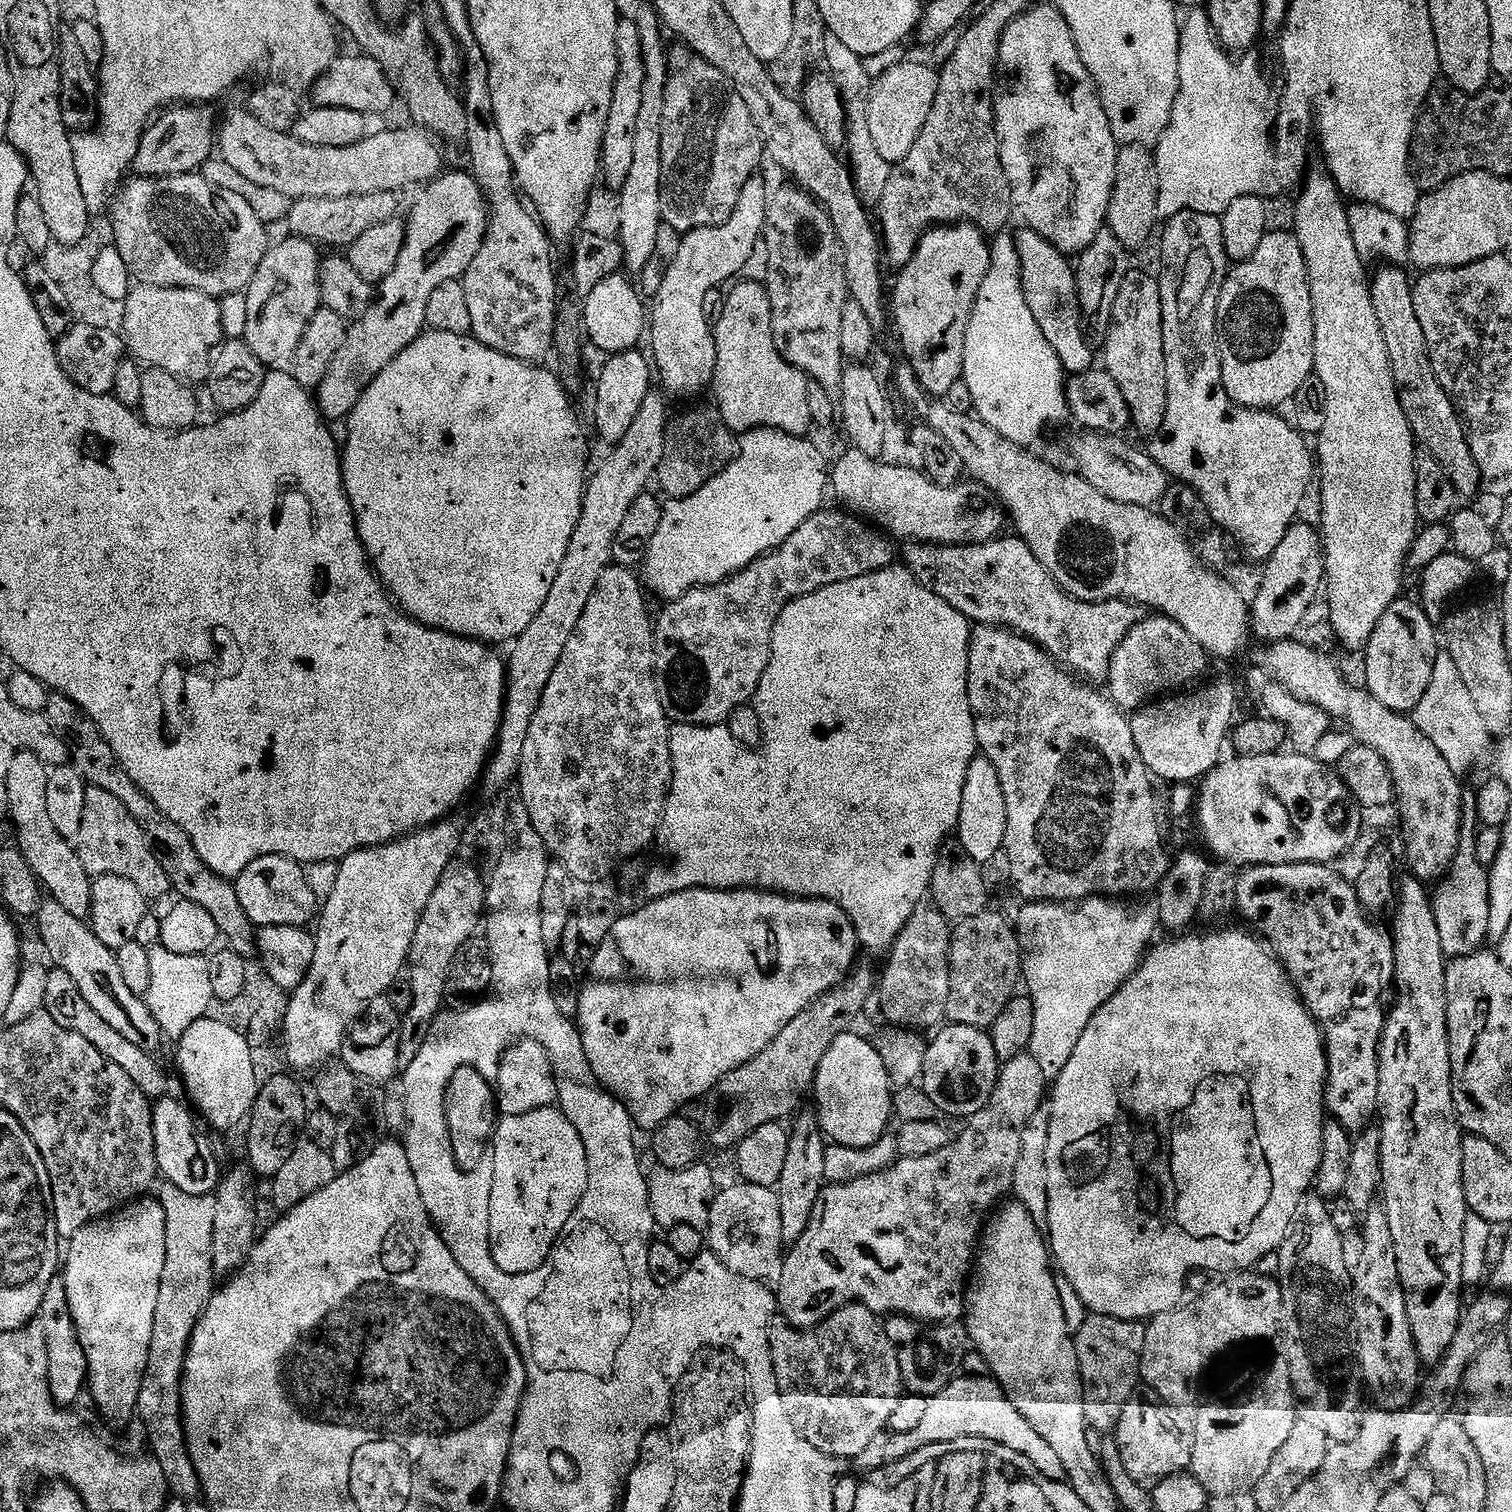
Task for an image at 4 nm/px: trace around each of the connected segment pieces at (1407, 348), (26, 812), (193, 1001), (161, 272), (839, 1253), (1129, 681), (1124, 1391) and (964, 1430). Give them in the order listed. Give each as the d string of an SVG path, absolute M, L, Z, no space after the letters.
M1403 267L1377 268L1380 269L1373 271L1370 276L1374 314L1378 317L1378 326L1382 326L1382 342L1386 342L1386 354L1398 402L1402 402L1402 414L1406 414L1406 422L1410 422L1410 430L1422 445L1423 451L1435 458L1450 478L1457 497L1464 498L1479 493L1480 467L1464 431L1464 422L1446 390L1442 390L1438 374L1434 374L1426 346L1426 334L1422 334L1422 325L1418 323L1418 314L1414 311L1413 281L1408 281Z
M17 751L8 764L8 812L16 823L14 840L33 874L40 881L43 891L58 902L70 914L84 918L92 910L92 881L86 866L82 866L75 847L50 822L49 807L46 806L46 786L49 765L29 752Z
M157 946L148 949L150 960L150 984L146 995L148 1008L154 1014L161 1033L165 1037L179 1038L194 1026L194 1022L209 1015L208 1007L214 1004L210 990L210 970L203 955L174 954Z
M202 174L141 176L129 179L110 204L114 247L122 254L133 281L159 288L189 288L223 298L243 293L270 247L269 229L244 196L214 186Z
M1025 1054L1013 1060L1003 1061L990 1102L981 1112L971 1116L965 1123L968 1125L957 1136L955 1133L954 1138L949 1139L948 1144L942 1150L921 1157L897 1159L895 1163L881 1172L866 1174L865 1177L854 1178L853 1181L847 1181L845 1184L829 1183L820 1191L818 1202L814 1202L814 1210L810 1214L810 1226L806 1226L802 1238L798 1238L795 1244L787 1249L783 1257L782 1267L778 1272L780 1289L777 1287L774 1292L778 1301L779 1315L797 1330L811 1330L816 1324L824 1324L827 1316L834 1315L839 1308L844 1308L847 1304L852 1304L857 1300L857 1305L869 1308L874 1314L884 1312L883 1314L906 1316L922 1324L947 1324L955 1322L954 1320L959 1321L964 1315L964 1293L974 1267L974 1253L977 1251L986 1217L1005 1199L1004 1195L1008 1196L1013 1191L1015 1168L1019 1162L1020 1152L1023 1150L1023 1132L1028 1128L1035 1112L1045 1107L1045 1104L1046 1077L1036 1065L1033 1056Z
M1148 614L1130 629L1126 638L1122 638L1118 650L1114 650L1106 692L1117 708L1131 714L1153 698L1187 689L1191 680L1198 679L1207 670L1208 663L1208 653L1178 626L1178 622L1168 616Z
M1088 1314L1074 1332L1080 1384L1084 1388L1084 1413L1093 1433L1115 1433L1122 1410L1141 1383L1140 1359L1146 1342L1146 1327L1139 1320Z
M961 1375L952 1380L946 1390L936 1396L929 1396L929 1406L919 1427L905 1433L891 1433L886 1442L886 1460L906 1460L921 1452L926 1446L958 1442L958 1438L986 1438L990 1442L998 1442L1002 1446L1010 1446L1022 1458L1026 1458L1037 1468L1041 1474L1051 1480L1063 1481L1065 1479L1062 1461L1058 1454L1054 1454L1046 1438L1018 1414L1018 1410L1010 1401L1008 1395L1001 1390L995 1380L984 1376Z

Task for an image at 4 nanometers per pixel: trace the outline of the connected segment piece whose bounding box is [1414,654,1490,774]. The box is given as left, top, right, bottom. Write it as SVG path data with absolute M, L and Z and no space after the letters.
M1447 654L1437 655L1430 686L1422 694L1422 702L1418 702L1414 719L1418 730L1438 746L1442 758L1457 774L1470 771L1488 752L1490 737L1486 726L1474 706L1474 698L1470 698L1470 690L1466 690L1466 682L1462 682L1462 674L1458 674L1458 666L1454 666L1454 658Z

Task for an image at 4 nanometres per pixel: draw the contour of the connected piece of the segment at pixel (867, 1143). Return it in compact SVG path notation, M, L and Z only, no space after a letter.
M855 1031L844 1032L834 1038L834 1046L826 1050L826 1058L816 1071L814 1115L820 1131L832 1144L844 1147L870 1147L889 1131L888 1123L894 1120L894 1085L878 1058L878 1050L871 1039L855 1036Z

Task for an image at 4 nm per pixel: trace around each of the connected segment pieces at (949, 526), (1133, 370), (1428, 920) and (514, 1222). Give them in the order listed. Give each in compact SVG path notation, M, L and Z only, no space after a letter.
M850 448L830 472L830 486L850 512L876 525L895 539L932 544L984 543L1003 531L1001 509L981 484L936 484L915 467L884 464L882 460Z
M1136 270L1124 275L1114 302L1112 324L1103 340L1103 367L1118 382L1118 390L1122 390L1122 398L1130 406L1131 427L1147 434L1159 432L1166 418L1166 354L1162 338L1162 294L1155 275L1147 276Z
M1415 878L1401 879L1398 884L1398 903L1394 909L1394 943L1396 945L1396 979L1394 992L1396 1005L1391 1005L1384 1022L1384 1036L1380 1040L1380 1069L1378 1070L1378 1127L1380 1129L1380 1183L1382 1185L1382 1206L1386 1210L1386 1218L1390 1224L1390 1234L1394 1234L1394 1250L1398 1258L1398 1274L1404 1287L1406 1310L1410 1318L1410 1330L1416 1343L1416 1349L1425 1365L1435 1366L1446 1354L1450 1342L1454 1342L1454 1334L1458 1330L1458 1322L1462 1311L1460 1292L1464 1288L1462 1278L1462 1234L1463 1223L1469 1214L1468 1203L1464 1197L1462 1186L1462 1129L1456 1119L1456 1107L1452 1097L1452 1067L1450 1066L1450 1046L1448 1045L1448 1023L1446 1022L1446 957L1442 950L1442 942L1438 938L1438 922L1434 922L1432 896L1423 883Z
M538 1106L538 1108L531 1108L528 1114L510 1115L506 1118L502 1128L498 1129L498 1150L496 1152L498 1152L498 1156L496 1156L496 1184L494 1184L494 1198L492 1198L492 1240L487 1240L487 1246L490 1246L488 1256L491 1257L492 1265L495 1265L499 1271L509 1272L512 1276L530 1274L531 1271L542 1270L547 1259L554 1254L558 1238L566 1230L566 1218L575 1219L576 1210L582 1207L582 1200L588 1190L586 1186L589 1186L582 1146L578 1142L576 1132L572 1130L572 1126L562 1120L560 1108L556 1108L556 1112L552 1112L552 1110L548 1110L548 1106Z

